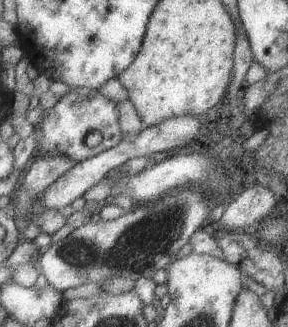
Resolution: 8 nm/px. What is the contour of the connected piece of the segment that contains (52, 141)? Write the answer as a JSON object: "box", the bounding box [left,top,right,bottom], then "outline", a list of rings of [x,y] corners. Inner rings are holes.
{"box":[35,88,123,162],"outline":[[[70,88],[54,107],[43,113],[41,123],[35,125],[39,136],[38,156],[68,156],[75,162],[83,162],[116,147],[123,140],[118,102],[104,96],[99,89]],[[90,131],[99,131],[102,135],[102,141],[95,148],[86,145],[86,135]]]}

